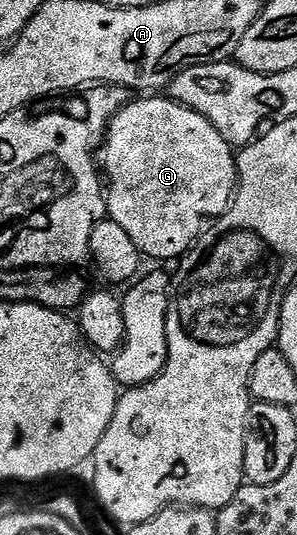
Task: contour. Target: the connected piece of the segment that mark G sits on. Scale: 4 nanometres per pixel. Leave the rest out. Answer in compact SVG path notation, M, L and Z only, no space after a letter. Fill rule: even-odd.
M141 96L138 100L130 101L128 106L123 107L119 113L114 116L113 121L109 123L107 137L103 143L103 154L105 150L105 166L103 162L103 174L107 179L107 214L131 240L140 248L142 255L149 258L174 258L180 259L193 249L198 238L201 237L210 220L216 220L229 209L230 202L233 201L234 193L239 185L237 176L237 160L235 157L234 147L219 136L219 132L214 128L207 119L199 112L191 108L182 106L180 102L174 102L168 96Z

